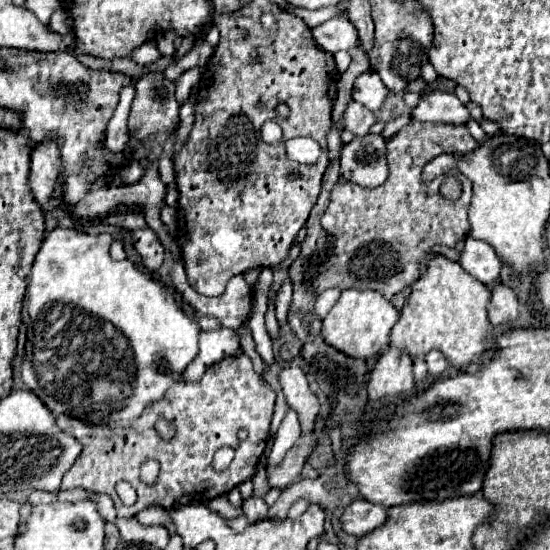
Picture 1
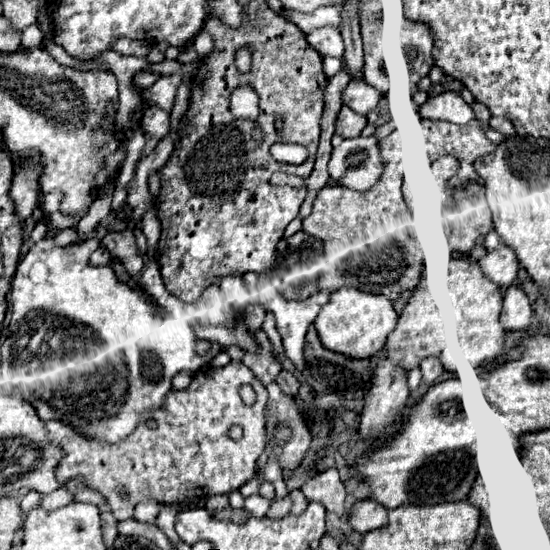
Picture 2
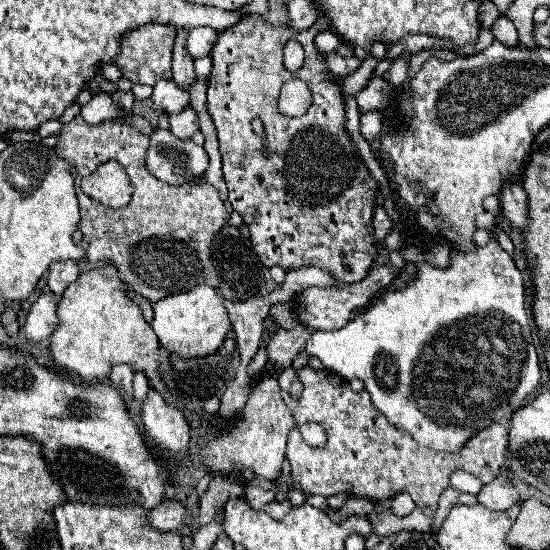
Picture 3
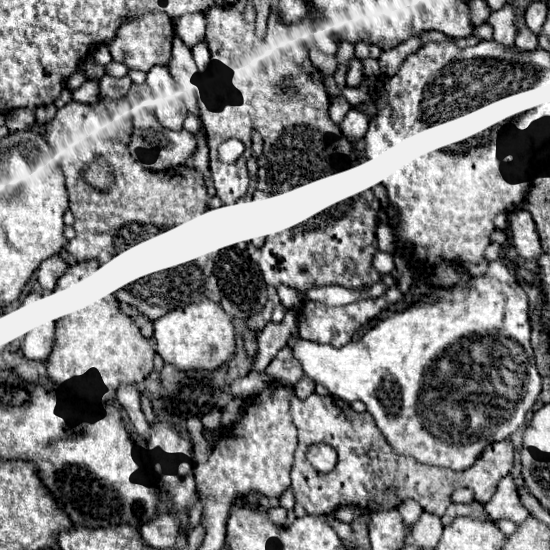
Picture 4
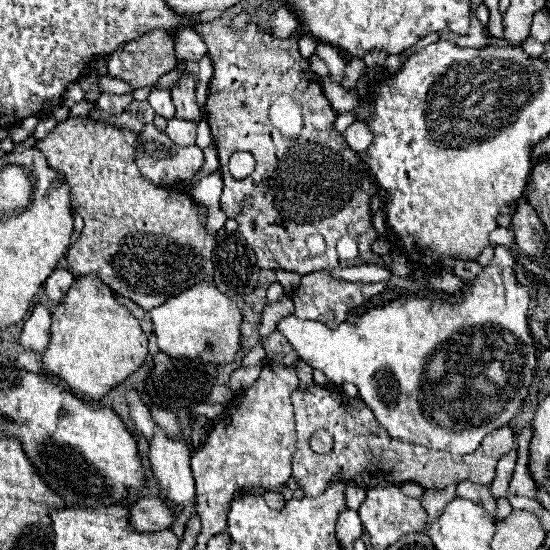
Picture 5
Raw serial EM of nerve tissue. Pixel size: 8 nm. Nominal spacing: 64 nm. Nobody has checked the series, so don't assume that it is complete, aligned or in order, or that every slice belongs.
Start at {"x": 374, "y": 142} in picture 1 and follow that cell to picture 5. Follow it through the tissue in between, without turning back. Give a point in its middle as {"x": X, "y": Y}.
{"x": 163, "y": 163}

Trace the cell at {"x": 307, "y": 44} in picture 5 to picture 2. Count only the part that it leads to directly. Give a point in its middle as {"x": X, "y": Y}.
{"x": 204, "y": 43}

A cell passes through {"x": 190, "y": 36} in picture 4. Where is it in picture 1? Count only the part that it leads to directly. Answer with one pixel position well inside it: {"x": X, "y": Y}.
{"x": 337, "y": 35}

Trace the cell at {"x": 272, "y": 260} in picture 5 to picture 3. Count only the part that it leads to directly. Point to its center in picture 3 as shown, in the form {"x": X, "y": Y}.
{"x": 310, "y": 204}

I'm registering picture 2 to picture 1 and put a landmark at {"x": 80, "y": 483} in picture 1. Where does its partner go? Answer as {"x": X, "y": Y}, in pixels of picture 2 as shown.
{"x": 75, "y": 483}

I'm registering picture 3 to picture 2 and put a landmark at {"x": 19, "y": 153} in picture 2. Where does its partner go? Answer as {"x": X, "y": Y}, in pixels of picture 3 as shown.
{"x": 515, "y": 149}

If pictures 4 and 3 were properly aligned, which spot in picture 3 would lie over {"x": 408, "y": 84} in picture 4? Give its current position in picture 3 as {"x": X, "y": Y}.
{"x": 416, "y": 89}

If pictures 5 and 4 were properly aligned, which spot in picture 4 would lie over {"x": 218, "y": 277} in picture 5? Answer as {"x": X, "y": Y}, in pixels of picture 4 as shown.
{"x": 221, "y": 293}

